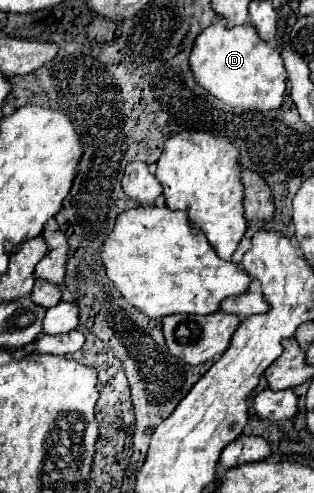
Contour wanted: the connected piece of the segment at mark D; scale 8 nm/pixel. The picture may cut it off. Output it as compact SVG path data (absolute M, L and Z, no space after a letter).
M222 21L212 23L196 39L190 65L196 81L228 105L258 111L270 111L282 105L286 89L286 69L282 65L282 57L274 45L260 39L252 23L238 27L226 27Z

